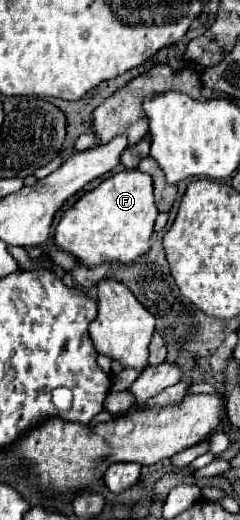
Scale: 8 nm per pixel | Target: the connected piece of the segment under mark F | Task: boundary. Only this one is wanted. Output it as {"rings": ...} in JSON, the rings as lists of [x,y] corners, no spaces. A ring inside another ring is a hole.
{"rings":[[[138,169],[120,171],[82,195],[76,205],[62,215],[54,239],[60,249],[68,251],[74,259],[86,263],[88,267],[112,261],[132,263],[150,251],[156,215],[158,209],[152,195],[152,177]]]}

